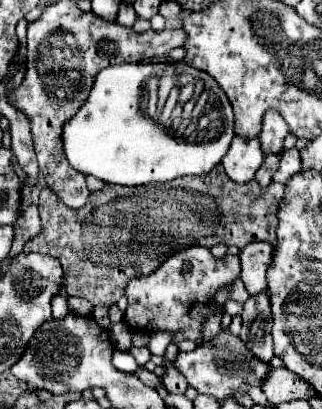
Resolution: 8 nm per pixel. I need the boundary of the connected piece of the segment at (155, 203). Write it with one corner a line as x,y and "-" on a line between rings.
191,176
175,178
169,184
161,186
137,186
125,188
107,184
103,190
93,192
87,204
79,210
67,208
51,188
41,190
39,198
39,214
43,222
43,230
39,236
29,240
23,250
35,250
39,254
55,256
67,278
67,294
81,296
89,300
93,306
105,304
111,306
123,296
123,286
133,276
151,274
167,256
187,248
187,246
205,246
211,248
215,244
223,244
223,218
219,218
219,210
215,210
215,202
207,198
207,194
199,194
199,190
191,190

